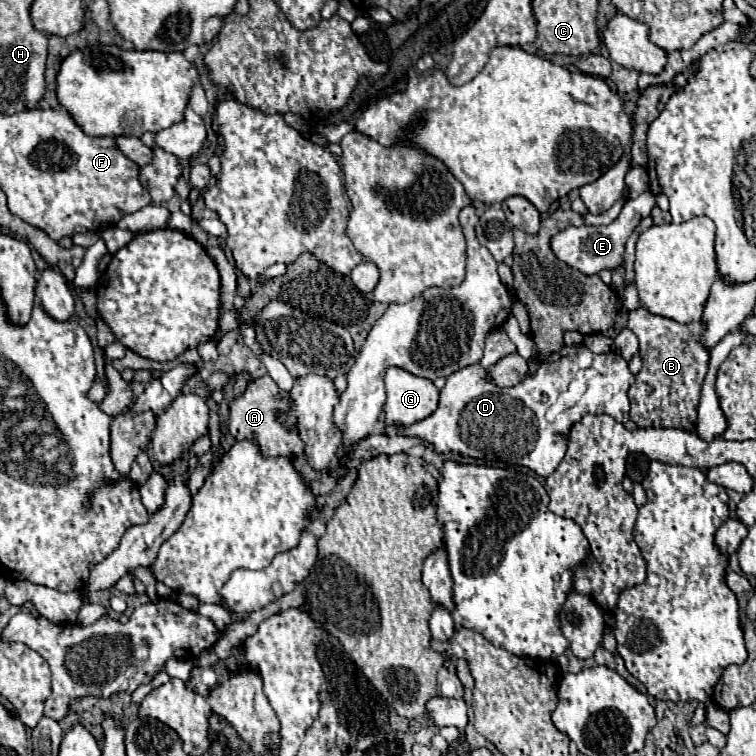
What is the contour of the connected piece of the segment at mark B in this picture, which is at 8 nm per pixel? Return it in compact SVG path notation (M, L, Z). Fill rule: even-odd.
M639 308L629 312L627 328L637 334L643 360L641 370L627 392L631 400L629 418L639 428L681 428L693 432L701 386L709 368L709 348L701 344L705 324L679 324L671 318L655 316L647 308Z

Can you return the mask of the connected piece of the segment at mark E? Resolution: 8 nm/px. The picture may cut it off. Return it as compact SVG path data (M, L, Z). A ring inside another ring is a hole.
M645 190L639 198L625 202L619 218L609 224L609 226L569 226L563 232L559 232L553 240L553 252L557 254L557 258L561 258L565 264L581 270L583 274L597 274L603 268L617 268L623 264L623 252L625 252L625 242L631 236L631 232L635 230L635 226L643 220L643 216L649 216L651 210L655 208L655 194L651 190Z

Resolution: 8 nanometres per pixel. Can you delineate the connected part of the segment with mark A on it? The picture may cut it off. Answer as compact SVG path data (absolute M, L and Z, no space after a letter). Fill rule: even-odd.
M261 376L257 380L253 380L247 390L235 398L231 402L231 418L229 418L229 434L235 440L251 440L255 446L259 446L261 454L267 458L295 458L295 456L303 456L303 442L301 438L297 438L297 434L293 434L291 430L285 430L285 426L281 426L277 422L277 412L279 410L287 410L289 408L289 400L287 400L287 392L281 390L271 376Z

